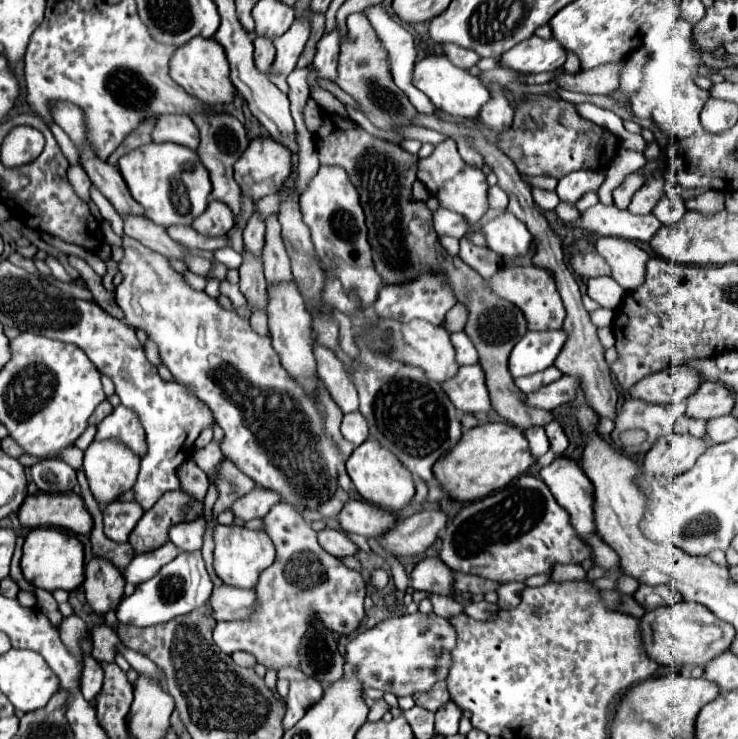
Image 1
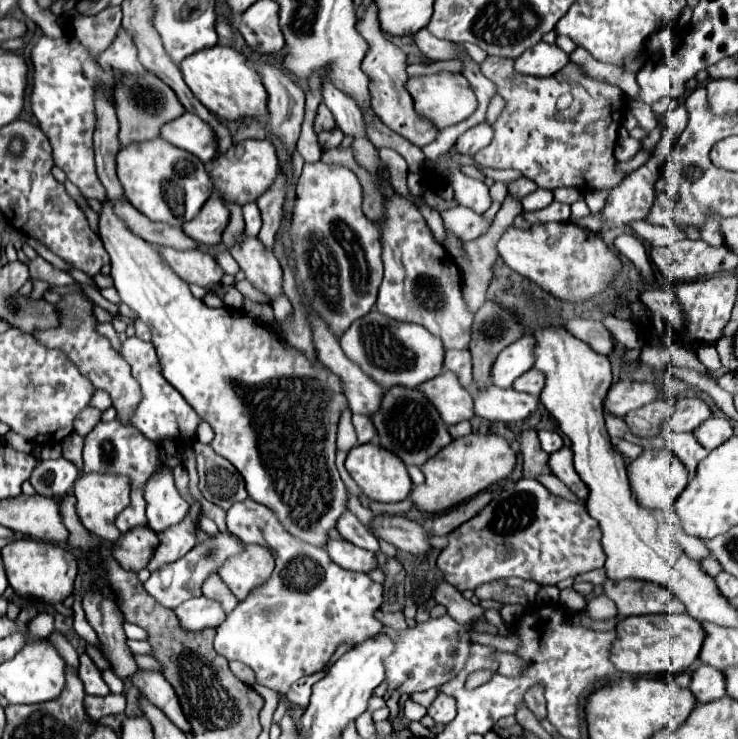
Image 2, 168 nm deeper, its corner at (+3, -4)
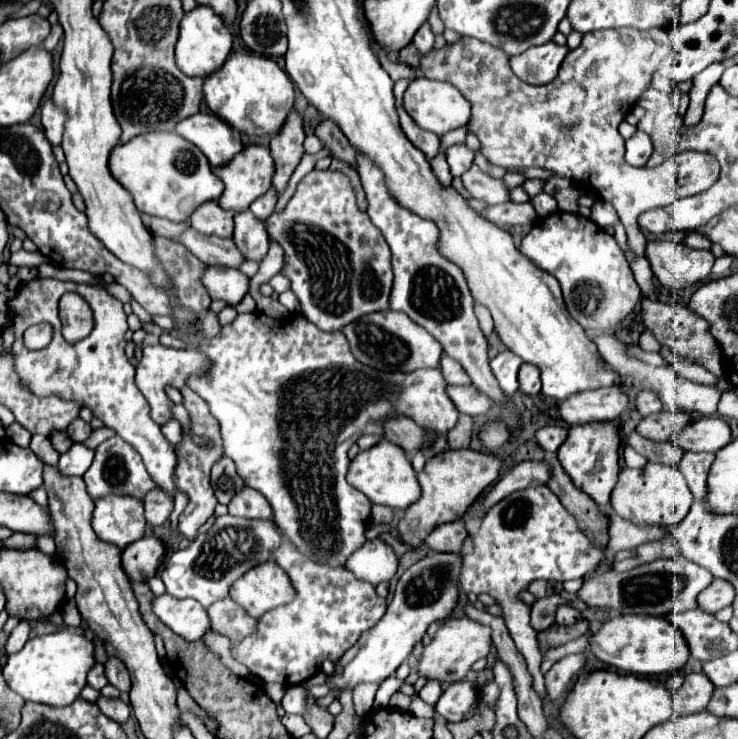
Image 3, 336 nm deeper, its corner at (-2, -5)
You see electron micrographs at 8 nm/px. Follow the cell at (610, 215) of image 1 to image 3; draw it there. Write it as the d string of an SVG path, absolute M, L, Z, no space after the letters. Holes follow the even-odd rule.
M690 232L690 234L688 234L688 238L686 238L686 246L690 246L690 248L702 248L702 250L710 250L710 248L712 248L712 242L710 242L706 236L702 236L702 234Z

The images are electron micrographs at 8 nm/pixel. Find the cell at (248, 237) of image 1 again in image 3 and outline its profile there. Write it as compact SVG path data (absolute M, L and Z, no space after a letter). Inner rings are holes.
M270 186L270 190L268 190L264 196L260 196L260 200L256 200L256 204L252 204L252 208L250 208L250 210L256 214L256 218L266 220L266 218L274 212L276 202L278 202L276 188L274 188L274 186Z

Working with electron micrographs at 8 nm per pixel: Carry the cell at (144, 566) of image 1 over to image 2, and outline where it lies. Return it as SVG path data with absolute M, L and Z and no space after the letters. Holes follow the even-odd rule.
M191 505L189 513L187 513L187 523L179 523L179 527L169 527L167 531L159 533L161 543L159 543L155 555L151 557L149 565L145 567L147 571L153 573L163 565L181 559L197 545L195 531L193 531L193 523L195 523L197 515L199 515L199 505Z

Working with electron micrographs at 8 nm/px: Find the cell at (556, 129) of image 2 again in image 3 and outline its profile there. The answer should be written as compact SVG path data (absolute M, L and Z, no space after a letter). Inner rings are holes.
M618 28L618 30L598 30L584 34L578 48L570 50L564 58L556 80L544 86L528 86L522 82L508 64L508 54L488 42L462 36L456 44L446 44L442 50L430 50L420 58L420 72L424 78L442 80L456 86L462 96L472 104L472 116L468 132L476 134L482 148L480 152L496 166L504 168L548 168L558 176L574 180L578 184L588 184L596 194L610 192L610 204L616 208L620 220L626 226L628 248L634 256L644 256L646 238L638 226L638 216L646 210L672 204L684 196L704 192L718 180L720 166L716 158L704 152L680 152L656 168L632 168L624 162L624 138L618 132L618 124L628 114L630 104L636 104L638 96L650 86L650 78L656 68L672 52L668 30L650 28Z

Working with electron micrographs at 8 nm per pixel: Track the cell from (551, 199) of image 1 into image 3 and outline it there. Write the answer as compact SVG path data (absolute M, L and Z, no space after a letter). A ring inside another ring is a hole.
M542 192L542 194L534 196L530 202L532 202L532 206L534 206L536 214L538 214L538 216L542 216L542 218L558 210L558 204L556 204L556 200L554 200L550 194L546 194L546 192Z

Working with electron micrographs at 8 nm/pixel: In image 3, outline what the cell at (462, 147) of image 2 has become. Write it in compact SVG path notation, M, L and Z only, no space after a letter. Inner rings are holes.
M456 144L446 150L446 162L450 164L452 176L462 176L472 166L472 160L474 152L466 144Z

